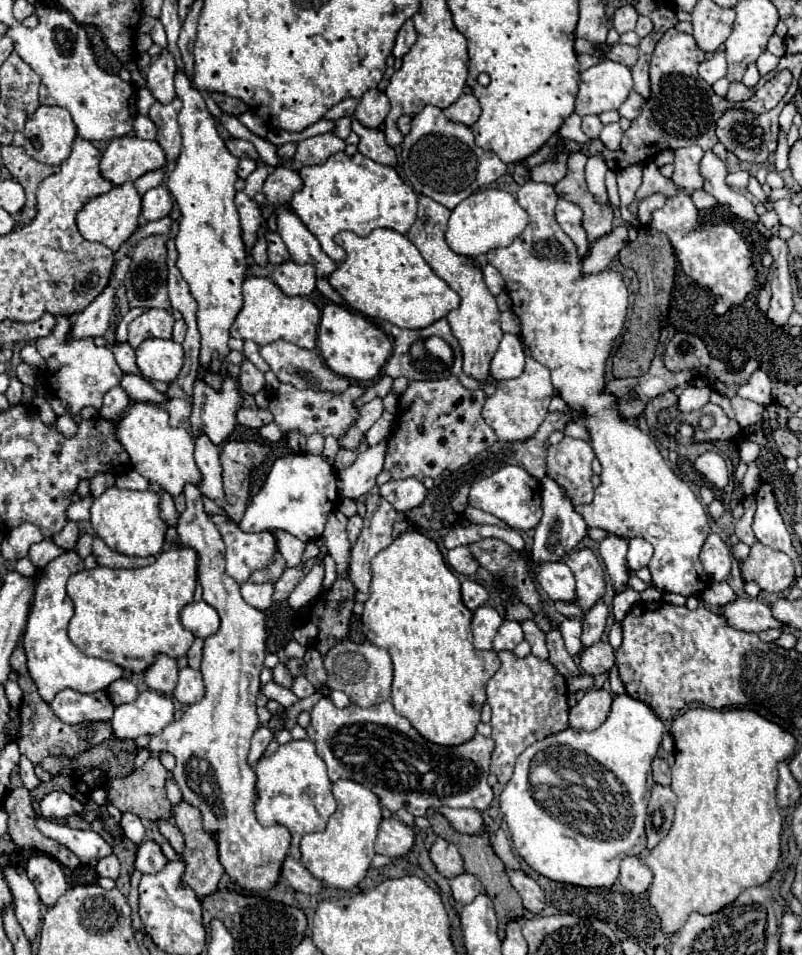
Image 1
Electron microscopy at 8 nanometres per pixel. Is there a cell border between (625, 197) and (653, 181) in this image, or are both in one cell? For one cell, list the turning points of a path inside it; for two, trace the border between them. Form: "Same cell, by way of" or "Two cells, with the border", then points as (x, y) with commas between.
Two cells, with the border (636, 201), (636, 193), (638, 192), (638, 189), (640, 188), (640, 185), (643, 181), (643, 171), (641, 165)

